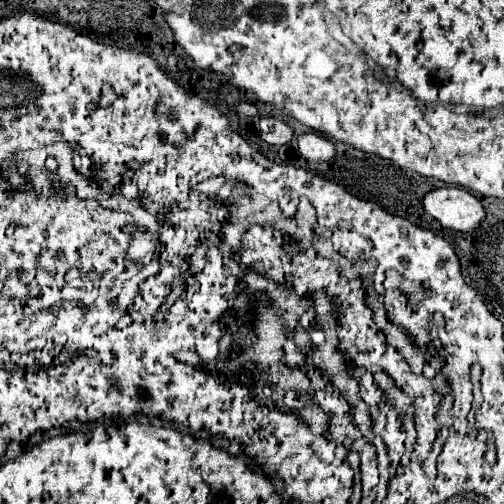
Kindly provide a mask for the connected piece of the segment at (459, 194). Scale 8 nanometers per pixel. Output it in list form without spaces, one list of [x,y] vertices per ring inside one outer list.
[[[438,188],[426,194],[424,210],[444,228],[456,232],[474,232],[486,218],[480,200],[464,188]]]

